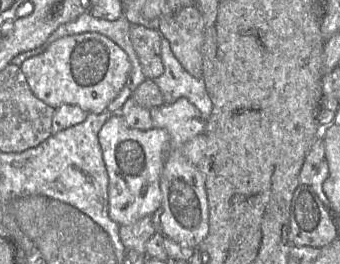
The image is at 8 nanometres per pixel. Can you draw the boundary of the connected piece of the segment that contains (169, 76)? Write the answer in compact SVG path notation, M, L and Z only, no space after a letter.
M161 36L161 59L164 72L153 81L159 87L165 104L184 97L195 105L206 121L212 111L212 102L202 78L189 74L174 56L169 42Z

